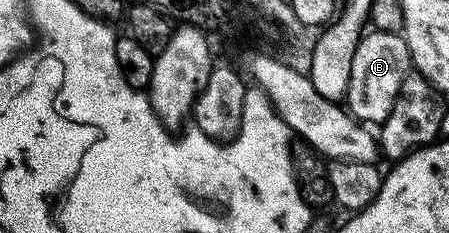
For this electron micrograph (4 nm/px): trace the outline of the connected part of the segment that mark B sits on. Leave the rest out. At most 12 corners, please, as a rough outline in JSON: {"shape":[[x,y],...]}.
{"shape":[[403,33],[357,44],[346,109],[361,124],[390,116],[410,61]]}

